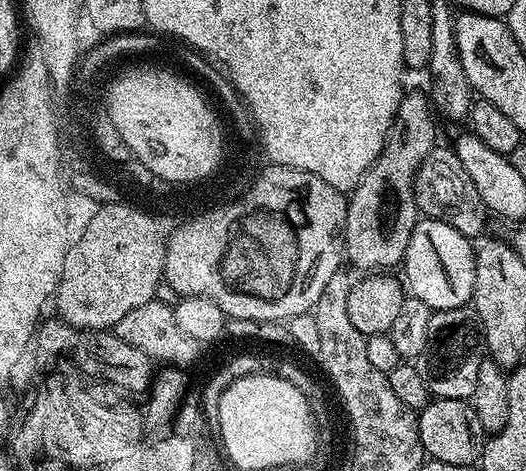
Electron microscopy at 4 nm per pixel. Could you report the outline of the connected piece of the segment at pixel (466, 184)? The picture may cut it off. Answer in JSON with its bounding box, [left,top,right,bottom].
[414,146,487,240]

